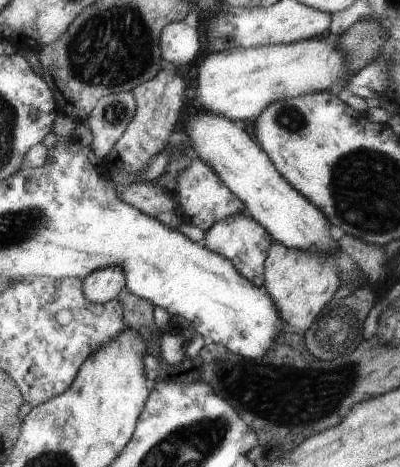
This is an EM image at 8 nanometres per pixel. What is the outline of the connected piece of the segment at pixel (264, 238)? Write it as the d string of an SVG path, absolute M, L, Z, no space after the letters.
M247 212L218 221L206 231L202 244L228 257L245 277L256 282L258 286L264 286L267 252L274 240L275 238L264 228L264 225L254 220Z

